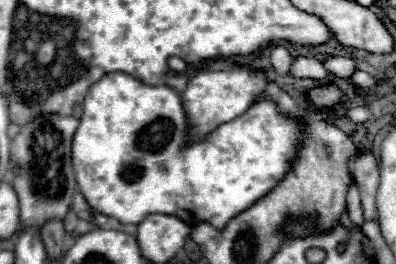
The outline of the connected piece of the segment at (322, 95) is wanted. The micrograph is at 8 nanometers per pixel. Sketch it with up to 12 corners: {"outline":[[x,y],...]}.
{"outline":[[333,86],[315,88],[309,100],[319,108],[339,106],[343,94]]}

